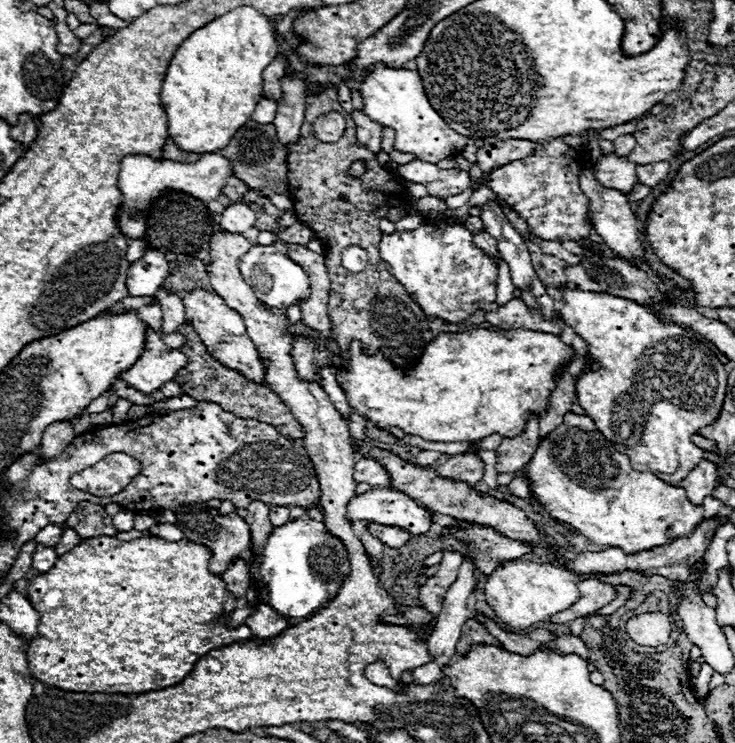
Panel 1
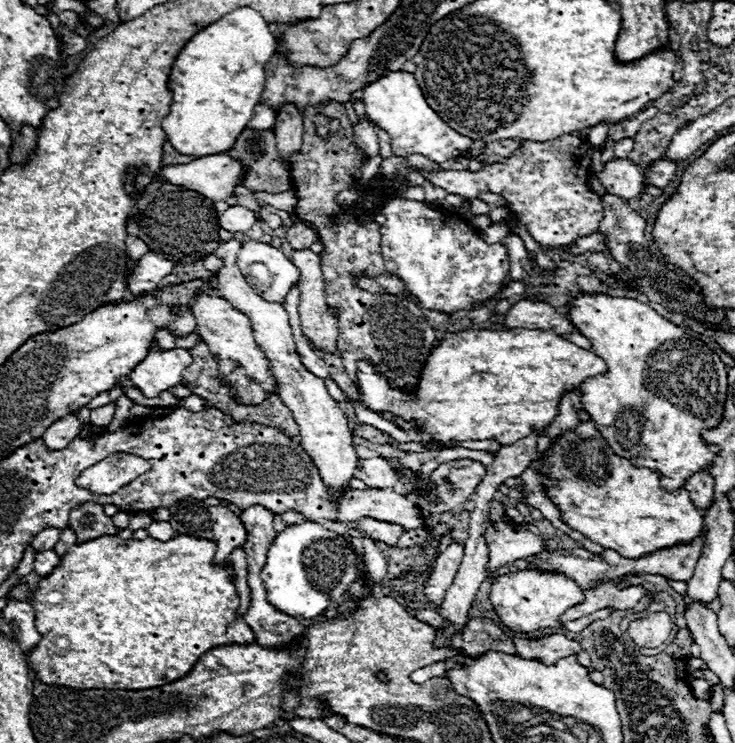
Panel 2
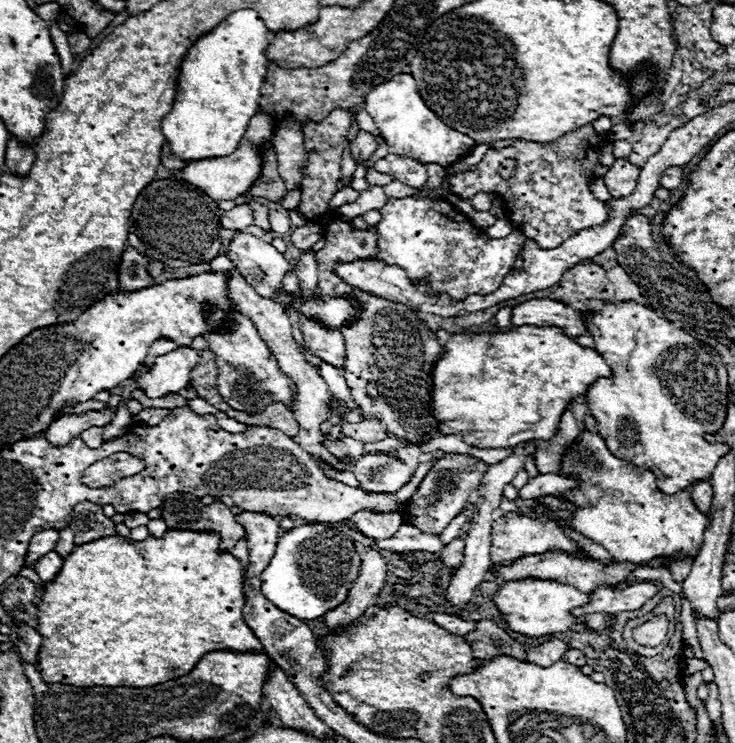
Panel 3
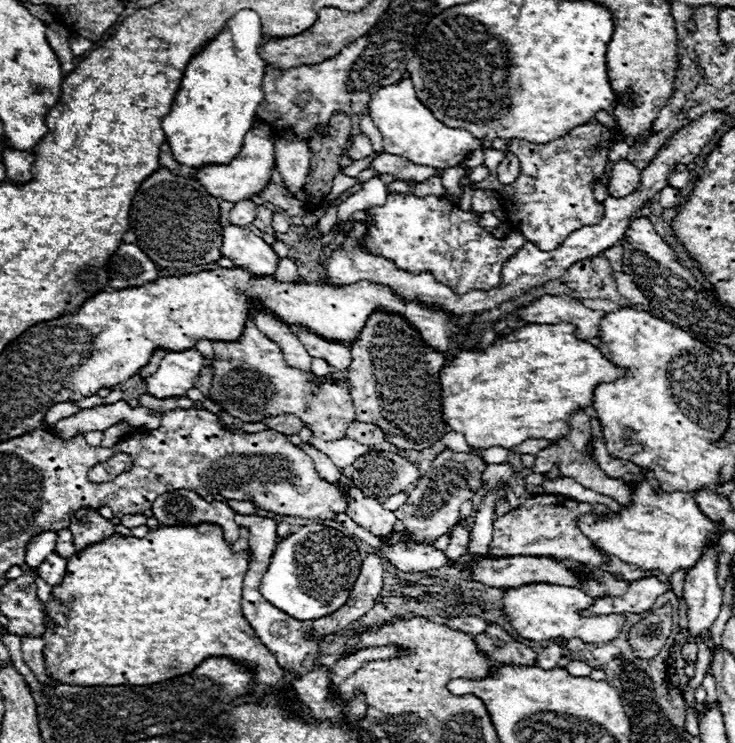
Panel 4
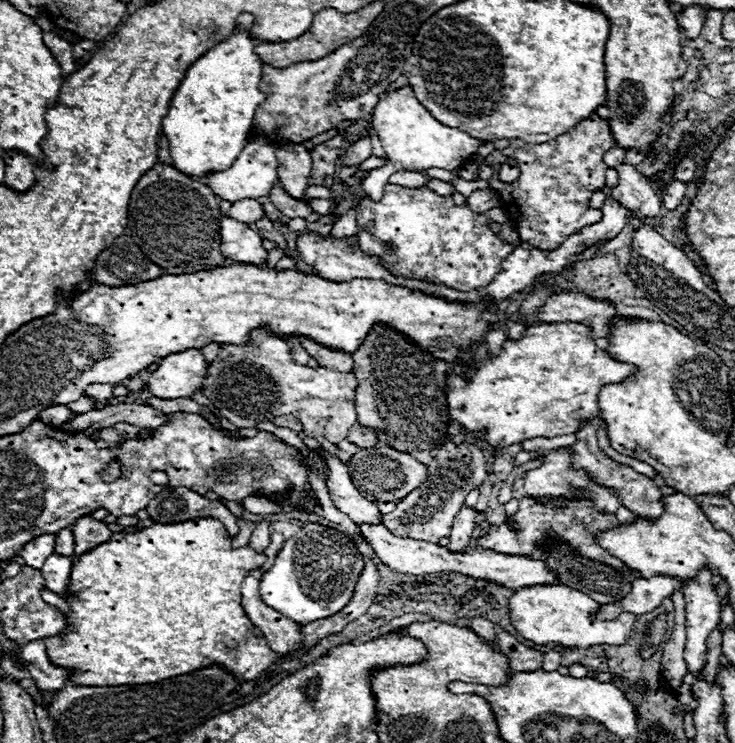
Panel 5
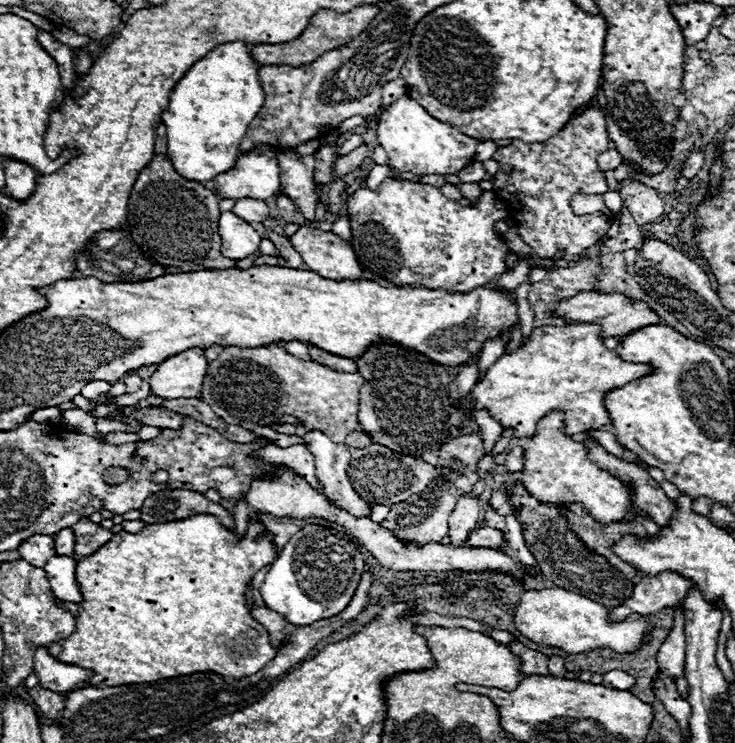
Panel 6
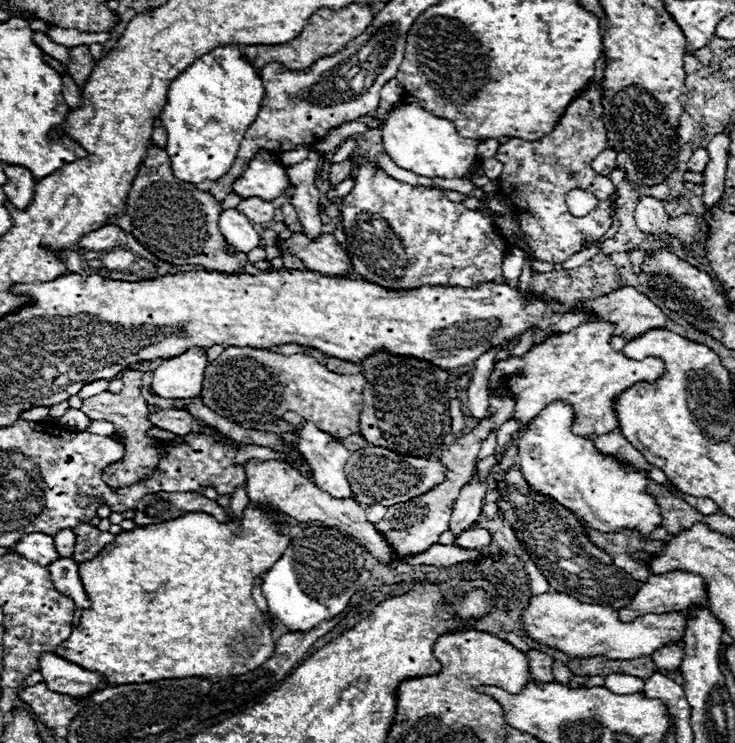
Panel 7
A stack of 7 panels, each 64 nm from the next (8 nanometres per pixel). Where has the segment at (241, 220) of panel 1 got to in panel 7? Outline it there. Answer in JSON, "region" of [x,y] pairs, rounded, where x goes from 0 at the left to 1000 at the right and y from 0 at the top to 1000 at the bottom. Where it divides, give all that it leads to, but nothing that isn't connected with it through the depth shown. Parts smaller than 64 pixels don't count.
{"region":[[[335,266],[321,277],[321,283],[327,283],[332,291],[337,291],[337,296],[343,296],[348,301],[359,301],[373,293],[370,272],[362,272],[354,266]]]}

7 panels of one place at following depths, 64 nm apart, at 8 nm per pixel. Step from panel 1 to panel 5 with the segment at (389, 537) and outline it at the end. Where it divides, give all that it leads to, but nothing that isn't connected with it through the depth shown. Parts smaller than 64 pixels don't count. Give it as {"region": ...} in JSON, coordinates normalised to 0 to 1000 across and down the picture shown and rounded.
{"region":[[[438,592],[438,600],[446,606],[446,608],[438,608],[438,606],[433,606],[433,608],[441,614],[444,624],[449,627],[449,641],[444,646],[444,654],[446,654],[452,673],[454,673],[454,681],[463,689],[468,689],[471,694],[476,694],[484,705],[520,705],[522,694],[517,692],[514,678],[498,673],[482,657],[471,627],[460,616],[452,614],[460,603],[454,598],[449,598],[446,592]]]}

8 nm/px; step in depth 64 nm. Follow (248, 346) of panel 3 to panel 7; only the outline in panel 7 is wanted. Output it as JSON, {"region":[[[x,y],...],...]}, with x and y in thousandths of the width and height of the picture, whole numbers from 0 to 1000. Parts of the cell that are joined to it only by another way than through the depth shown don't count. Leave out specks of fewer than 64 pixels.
{"region":[[[310,466],[297,485],[283,490],[272,533],[294,557],[332,576],[356,576],[386,555],[403,555],[438,581],[446,581],[457,592],[468,592],[479,581],[487,581],[495,517],[498,509],[493,503],[449,501],[424,479],[386,479],[354,468]]]}

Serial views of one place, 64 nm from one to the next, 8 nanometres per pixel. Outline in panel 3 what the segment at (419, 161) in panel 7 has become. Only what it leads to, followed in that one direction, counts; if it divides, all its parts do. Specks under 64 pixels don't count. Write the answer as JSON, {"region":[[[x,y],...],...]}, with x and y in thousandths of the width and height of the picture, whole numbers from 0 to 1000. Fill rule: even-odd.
{"region":[[[539,100],[531,108],[509,116],[495,132],[495,148],[506,156],[514,175],[522,180],[531,205],[541,210],[555,210],[555,213],[577,215],[577,218],[593,218],[604,223],[604,221],[618,221],[629,215],[634,205],[639,205],[648,197],[648,191],[639,183],[620,178],[618,172],[604,167],[577,140],[561,100]],[[501,250],[495,258],[490,258],[490,266],[479,275],[468,275],[463,280],[457,280],[457,285],[468,293],[468,296],[479,296],[484,291],[498,288],[501,283],[517,283],[527,272],[527,264],[517,250]]]}

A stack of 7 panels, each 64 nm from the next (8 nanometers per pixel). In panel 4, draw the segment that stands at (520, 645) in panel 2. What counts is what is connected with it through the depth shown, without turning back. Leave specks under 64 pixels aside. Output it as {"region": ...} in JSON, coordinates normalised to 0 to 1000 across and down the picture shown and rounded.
{"region":[[[748,867],[748,869],[740,872],[737,878],[732,878],[732,883],[729,883],[729,894],[732,894],[735,899],[740,899],[740,902],[754,899],[754,896],[759,894],[765,878],[767,878],[767,875],[765,875],[762,867]]]}

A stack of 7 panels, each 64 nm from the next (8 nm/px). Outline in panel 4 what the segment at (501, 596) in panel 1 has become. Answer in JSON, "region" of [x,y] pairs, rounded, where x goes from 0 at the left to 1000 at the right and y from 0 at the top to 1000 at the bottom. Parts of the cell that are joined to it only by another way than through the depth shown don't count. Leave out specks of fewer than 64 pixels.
{"region":[[[743,783],[688,791],[683,802],[683,818],[697,845],[710,859],[718,859],[727,864],[748,861],[748,859],[776,861],[781,856],[789,856],[795,864],[827,864],[838,859],[849,843],[849,829],[811,829],[811,832],[789,829],[789,821],[800,818],[803,813],[805,813],[805,805],[795,799],[789,791],[743,786]]]}

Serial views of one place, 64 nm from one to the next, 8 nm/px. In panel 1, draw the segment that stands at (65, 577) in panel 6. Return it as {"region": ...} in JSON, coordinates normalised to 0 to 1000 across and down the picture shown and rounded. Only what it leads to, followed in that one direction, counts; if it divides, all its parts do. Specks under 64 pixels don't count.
{"region":[[[49,735],[49,743],[44,748],[44,762],[52,767],[52,770],[65,770],[79,754],[79,746],[73,743],[71,735]]]}

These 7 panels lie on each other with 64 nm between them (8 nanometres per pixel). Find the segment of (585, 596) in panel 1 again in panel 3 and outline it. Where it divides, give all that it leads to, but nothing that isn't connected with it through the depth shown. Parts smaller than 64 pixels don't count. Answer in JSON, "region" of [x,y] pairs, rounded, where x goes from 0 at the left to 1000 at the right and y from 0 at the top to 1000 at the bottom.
{"region":[[[863,783],[860,789],[852,789],[849,794],[835,794],[835,791],[814,791],[811,797],[803,799],[803,810],[778,821],[778,829],[789,832],[797,826],[811,826],[811,824],[824,824],[824,826],[838,826],[849,821],[865,821],[871,818],[882,805],[893,799],[893,789],[884,783]]]}

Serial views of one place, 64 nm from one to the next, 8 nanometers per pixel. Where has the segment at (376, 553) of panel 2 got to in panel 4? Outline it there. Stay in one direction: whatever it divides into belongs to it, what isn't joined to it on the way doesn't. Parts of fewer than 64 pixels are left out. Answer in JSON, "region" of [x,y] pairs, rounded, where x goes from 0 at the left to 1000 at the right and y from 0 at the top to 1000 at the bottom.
{"region":[[[498,746],[490,775],[479,791],[473,810],[465,818],[460,818],[457,824],[427,834],[424,837],[427,853],[454,853],[454,851],[471,845],[473,840],[490,834],[509,816],[509,810],[520,794],[520,786],[522,786],[522,762],[520,762],[517,748]]]}

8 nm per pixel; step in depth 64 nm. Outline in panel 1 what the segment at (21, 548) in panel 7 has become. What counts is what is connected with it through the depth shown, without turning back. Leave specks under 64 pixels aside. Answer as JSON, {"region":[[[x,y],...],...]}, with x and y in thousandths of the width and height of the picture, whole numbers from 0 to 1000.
{"region":[[[68,705],[68,708],[63,708],[63,711],[57,711],[52,719],[49,719],[49,729],[52,732],[65,732],[65,735],[73,735],[79,727],[82,727],[82,721],[84,721],[84,708],[79,708],[79,705]]]}

